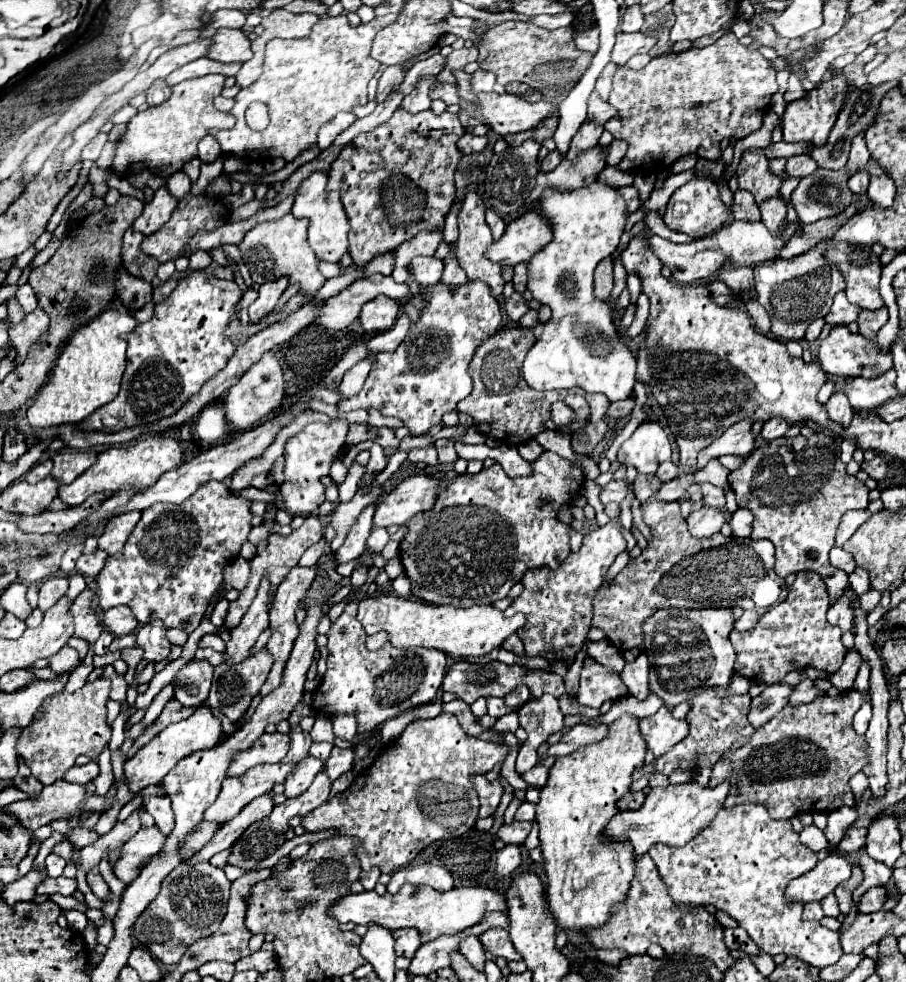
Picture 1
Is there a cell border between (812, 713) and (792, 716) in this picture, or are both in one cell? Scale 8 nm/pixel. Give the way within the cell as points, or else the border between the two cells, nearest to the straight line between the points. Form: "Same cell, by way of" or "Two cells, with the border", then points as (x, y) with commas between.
Same cell, by way of (802, 726)

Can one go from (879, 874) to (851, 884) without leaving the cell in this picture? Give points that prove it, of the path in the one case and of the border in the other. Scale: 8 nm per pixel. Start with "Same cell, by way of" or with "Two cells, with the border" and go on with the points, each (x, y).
Two cells, with the border (853, 903), (853, 892), (862, 884), (862, 881), (864, 880), (862, 868), (857, 863), (855, 863)

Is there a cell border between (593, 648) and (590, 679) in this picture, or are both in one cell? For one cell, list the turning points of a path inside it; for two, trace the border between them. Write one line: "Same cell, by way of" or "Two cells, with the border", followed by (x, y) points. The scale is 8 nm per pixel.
Two cells, with the border (587, 656), (593, 657), (598, 663), (600, 663), (600, 665), (604, 665), (604, 667), (607, 667), (609, 670), (612, 670), (613, 672), (620, 674)

